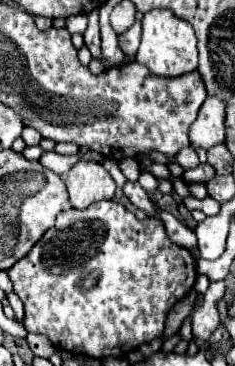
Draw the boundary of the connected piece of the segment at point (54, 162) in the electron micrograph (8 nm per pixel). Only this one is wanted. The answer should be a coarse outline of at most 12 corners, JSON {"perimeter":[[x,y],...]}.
{"perimeter":[[55,151],[43,153],[39,161],[65,177],[79,155],[63,157]]}

